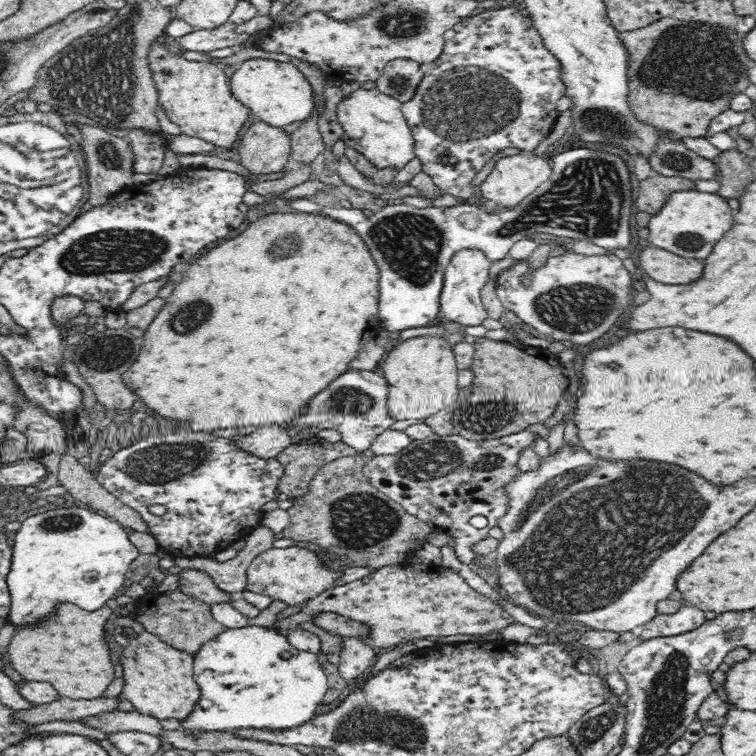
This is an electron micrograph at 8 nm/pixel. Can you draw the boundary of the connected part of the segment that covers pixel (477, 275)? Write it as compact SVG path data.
M466 250L454 254L446 267L442 290L439 294L439 322L476 326L486 320L487 311L482 304L482 288L488 284L489 264L490 260L478 251Z

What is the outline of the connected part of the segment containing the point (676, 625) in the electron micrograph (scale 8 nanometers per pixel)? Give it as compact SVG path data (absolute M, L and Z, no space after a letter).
M690 604L682 605L674 614L659 614L642 628L640 642L692 632L705 623L704 611Z

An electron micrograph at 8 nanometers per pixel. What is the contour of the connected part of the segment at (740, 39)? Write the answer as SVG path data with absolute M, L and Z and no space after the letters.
M661 18L660 22L656 21L650 26L644 28L638 28L638 30L632 30L628 32L620 33L622 41L626 43L628 53L630 53L630 103L632 108L637 110L639 118L643 118L646 123L656 125L658 128L664 128L664 130L670 133L675 133L682 136L708 136L710 134L710 126L712 126L712 120L720 114L724 114L726 110L732 108L732 101L737 98L738 94L744 94L744 91L752 81L750 81L750 68L755 64L754 60L748 56L746 49L744 48L744 34L740 34L740 31L736 29L734 24L724 25L724 23L714 23L710 21L689 21L679 20L675 18Z

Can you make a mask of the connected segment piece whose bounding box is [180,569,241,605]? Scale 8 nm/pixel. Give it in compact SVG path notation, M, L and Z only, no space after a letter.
M184 569L180 575L182 575L180 592L190 593L209 605L231 604L241 600L241 595L219 588L216 581L208 573Z

